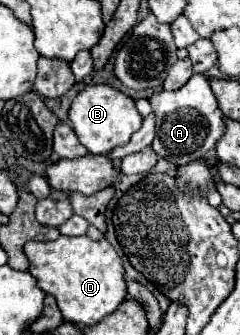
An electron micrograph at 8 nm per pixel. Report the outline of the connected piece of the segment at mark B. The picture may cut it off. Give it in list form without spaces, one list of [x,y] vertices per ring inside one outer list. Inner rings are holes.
[[[88,85],[72,101],[68,117],[72,121],[72,127],[74,127],[80,143],[92,155],[106,155],[114,147],[122,147],[142,127],[142,115],[138,113],[134,99],[130,99],[128,95],[124,95],[122,91],[118,91],[110,85]]]

